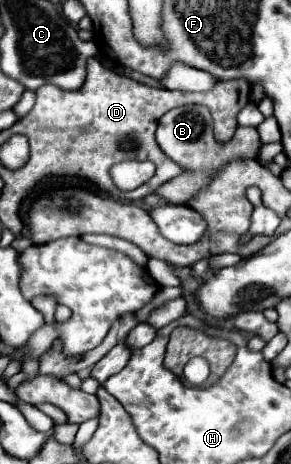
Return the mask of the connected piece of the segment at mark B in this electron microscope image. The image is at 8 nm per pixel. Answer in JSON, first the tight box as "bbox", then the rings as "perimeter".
{"bbox":[155,105,261,205],"perimeter":[[[185,105],[165,113],[159,119],[157,143],[163,149],[163,153],[171,157],[175,163],[179,163],[183,169],[183,187],[159,187],[155,191],[157,195],[165,195],[173,205],[187,205],[193,199],[193,195],[199,193],[221,167],[235,159],[255,159],[261,149],[259,133],[253,127],[239,127],[231,141],[217,143],[213,137],[211,113],[203,105]]]}

